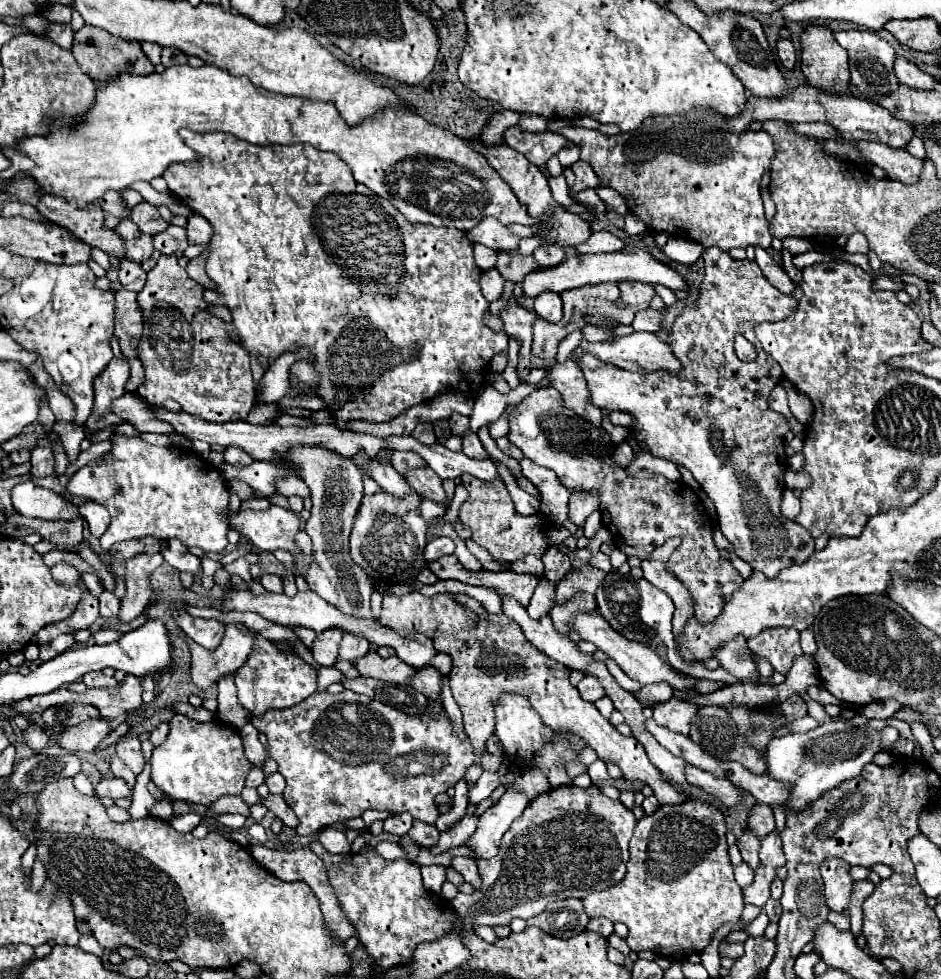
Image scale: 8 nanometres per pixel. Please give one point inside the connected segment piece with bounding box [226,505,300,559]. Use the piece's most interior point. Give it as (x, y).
(275, 528)

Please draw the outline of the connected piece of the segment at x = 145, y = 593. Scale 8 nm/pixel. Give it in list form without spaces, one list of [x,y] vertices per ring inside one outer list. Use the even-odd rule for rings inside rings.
[[[142,555],[142,557],[132,557],[126,561],[126,573],[124,573],[124,581],[126,581],[126,597],[122,599],[122,607],[120,607],[120,619],[122,621],[132,621],[138,615],[144,613],[144,609],[148,607],[150,599],[152,599],[152,585],[150,585],[150,573],[162,565],[162,555]]]

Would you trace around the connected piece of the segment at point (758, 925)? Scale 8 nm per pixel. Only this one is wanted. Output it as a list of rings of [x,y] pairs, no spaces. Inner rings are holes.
[[[763,909],[759,916],[748,924],[748,927],[744,927],[744,929],[750,933],[750,937],[760,937],[760,935],[764,935],[764,929],[766,929],[766,925],[769,923],[769,918]],[[754,929],[756,929],[756,931],[754,931]]]

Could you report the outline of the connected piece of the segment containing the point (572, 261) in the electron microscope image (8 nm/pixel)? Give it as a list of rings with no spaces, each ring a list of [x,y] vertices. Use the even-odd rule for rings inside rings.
[[[626,245],[620,251],[614,253],[596,253],[596,255],[578,255],[572,253],[570,257],[564,259],[564,263],[552,267],[552,269],[540,269],[534,273],[528,273],[522,281],[522,293],[526,297],[536,297],[542,291],[554,291],[554,293],[562,293],[566,289],[574,289],[574,287],[582,287],[588,283],[618,283],[618,281],[642,281],[648,285],[664,285],[672,291],[690,291],[688,281],[674,271],[672,267],[660,263],[658,259],[654,259],[650,253],[646,253],[644,249]]]

